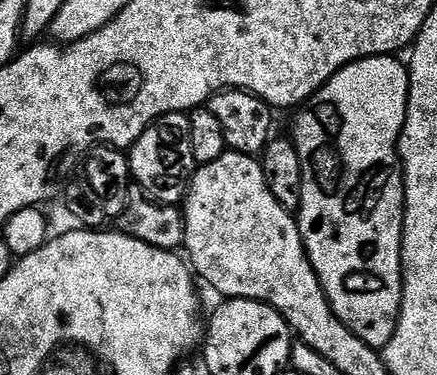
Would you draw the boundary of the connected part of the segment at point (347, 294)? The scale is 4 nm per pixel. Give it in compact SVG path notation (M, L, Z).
M387 55L353 61L339 69L293 114L292 140L302 168L302 202L296 211L296 220L306 254L334 314L357 337L364 339L364 343L379 351L392 339L402 306L402 228L406 196L398 160L398 140L406 122L410 74L398 59Z

